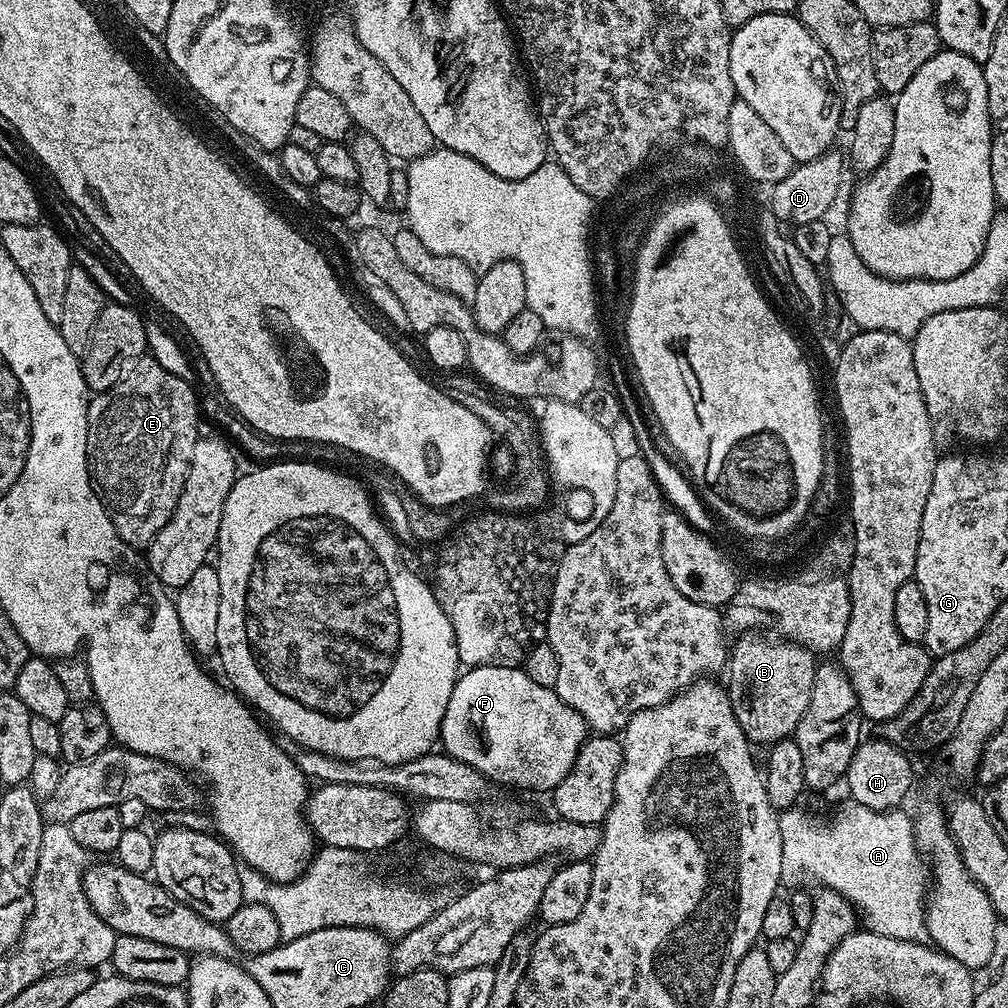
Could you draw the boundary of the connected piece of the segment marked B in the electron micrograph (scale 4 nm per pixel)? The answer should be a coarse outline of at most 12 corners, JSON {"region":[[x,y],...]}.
{"region":[[748,630],[726,691],[744,736],[789,739],[810,706],[817,657]]}

